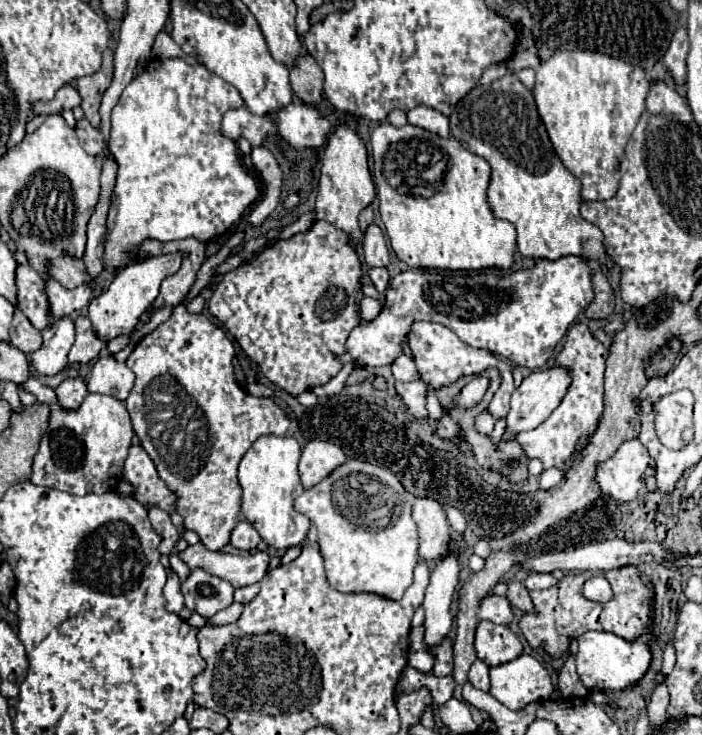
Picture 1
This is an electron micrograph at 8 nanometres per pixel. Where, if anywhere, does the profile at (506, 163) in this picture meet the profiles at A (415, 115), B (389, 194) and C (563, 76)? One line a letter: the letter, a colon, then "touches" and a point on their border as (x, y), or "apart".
A: touches (449, 126)
B: touches (487, 186)
C: touches (554, 148)

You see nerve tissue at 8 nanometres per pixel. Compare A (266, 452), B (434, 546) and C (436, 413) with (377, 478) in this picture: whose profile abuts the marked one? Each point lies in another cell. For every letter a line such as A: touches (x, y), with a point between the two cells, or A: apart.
A: touches (297, 510)
B: touches (417, 528)
C: apart

